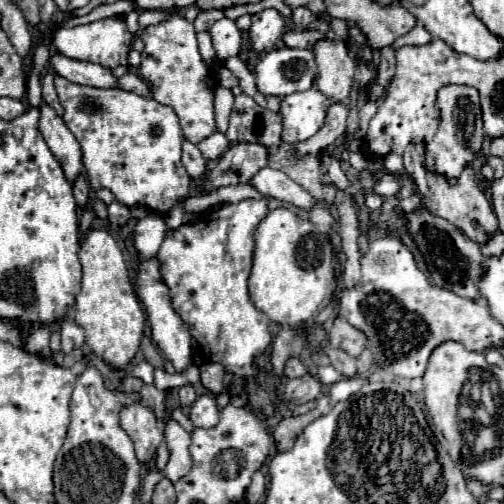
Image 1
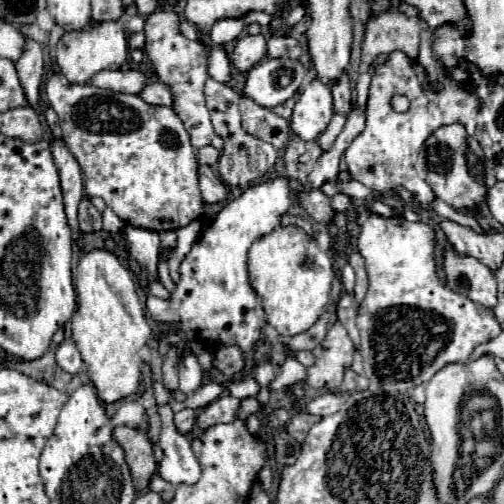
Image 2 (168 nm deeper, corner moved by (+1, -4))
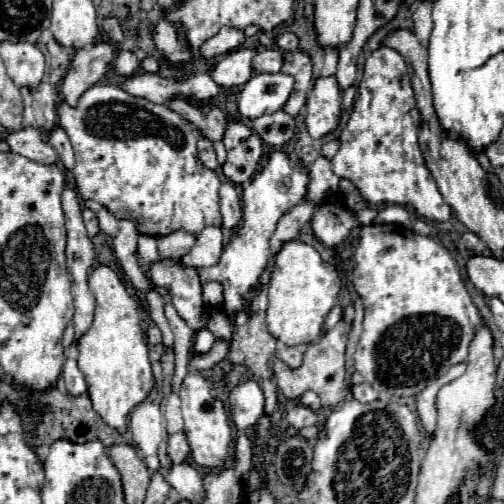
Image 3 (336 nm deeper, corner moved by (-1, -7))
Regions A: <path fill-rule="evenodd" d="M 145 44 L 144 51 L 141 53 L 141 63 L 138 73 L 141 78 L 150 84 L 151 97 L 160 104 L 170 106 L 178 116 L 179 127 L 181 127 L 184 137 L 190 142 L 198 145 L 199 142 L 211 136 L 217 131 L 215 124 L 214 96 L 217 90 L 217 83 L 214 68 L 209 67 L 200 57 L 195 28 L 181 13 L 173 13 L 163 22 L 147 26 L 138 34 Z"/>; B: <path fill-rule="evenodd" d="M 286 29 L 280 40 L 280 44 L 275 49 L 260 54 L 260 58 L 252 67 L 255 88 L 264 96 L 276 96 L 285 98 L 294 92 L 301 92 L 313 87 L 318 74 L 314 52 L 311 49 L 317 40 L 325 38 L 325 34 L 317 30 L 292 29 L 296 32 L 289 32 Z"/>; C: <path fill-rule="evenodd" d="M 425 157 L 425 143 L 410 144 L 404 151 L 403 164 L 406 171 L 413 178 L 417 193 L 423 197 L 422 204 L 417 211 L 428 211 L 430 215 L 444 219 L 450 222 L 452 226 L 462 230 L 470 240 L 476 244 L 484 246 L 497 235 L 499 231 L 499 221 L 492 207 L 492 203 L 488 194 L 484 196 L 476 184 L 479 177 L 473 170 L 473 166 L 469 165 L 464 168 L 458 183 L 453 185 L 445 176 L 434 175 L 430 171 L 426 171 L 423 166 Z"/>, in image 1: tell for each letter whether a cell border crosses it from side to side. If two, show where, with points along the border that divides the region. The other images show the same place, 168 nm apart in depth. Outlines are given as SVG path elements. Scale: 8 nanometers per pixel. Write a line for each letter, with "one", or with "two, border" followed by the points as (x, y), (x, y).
A: one
B: two, border (282, 45), (296, 48), (310, 49)
C: one

